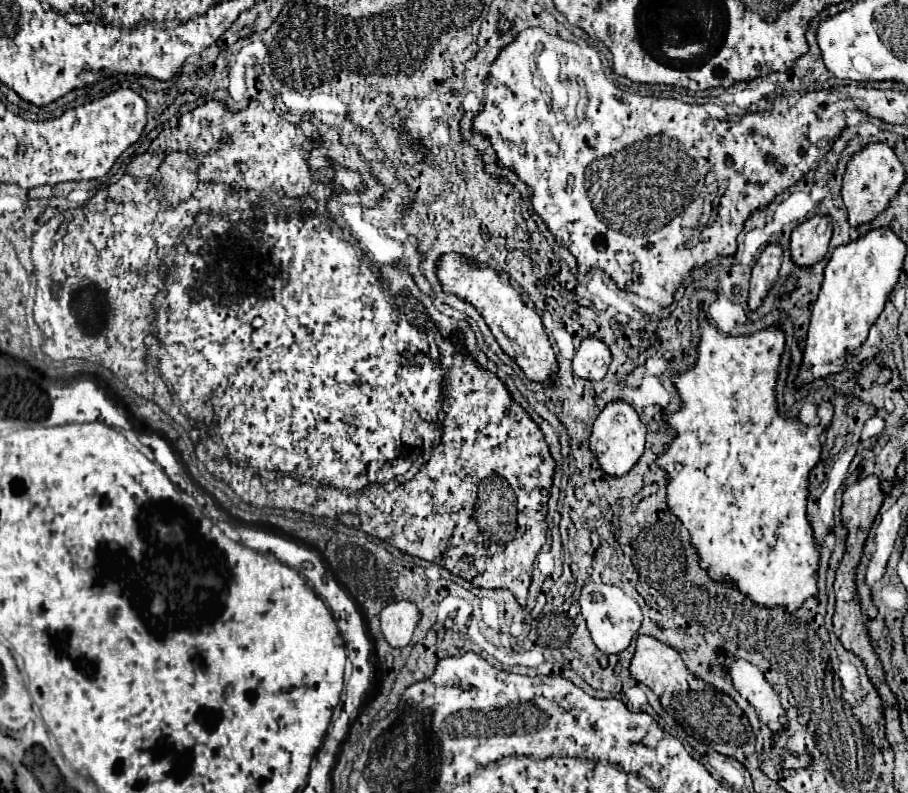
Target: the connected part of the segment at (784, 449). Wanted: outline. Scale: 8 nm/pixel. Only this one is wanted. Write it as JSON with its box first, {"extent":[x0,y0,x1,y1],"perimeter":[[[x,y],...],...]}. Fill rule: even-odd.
{"extent":[656,318,832,612],"perimeter":[[[706,318],[700,320],[700,346],[698,346],[698,364],[694,370],[684,372],[674,376],[674,384],[680,392],[680,398],[684,402],[684,408],[668,414],[666,420],[670,426],[676,428],[678,436],[676,440],[668,446],[668,450],[656,460],[656,464],[660,468],[664,468],[668,472],[668,506],[670,512],[676,514],[682,524],[690,530],[692,534],[692,542],[696,544],[696,552],[700,556],[700,566],[710,570],[712,580],[734,580],[740,588],[740,592],[748,594],[752,602],[756,604],[764,604],[768,608],[774,608],[776,604],[782,604],[788,608],[788,612],[794,612],[796,608],[800,608],[800,604],[810,598],[816,596],[818,588],[816,588],[816,572],[818,572],[818,546],[814,544],[814,534],[812,528],[804,516],[804,508],[806,508],[806,498],[808,498],[808,474],[810,470],[820,462],[820,436],[826,430],[826,426],[832,420],[832,404],[824,402],[818,406],[818,416],[822,418],[822,422],[818,426],[804,426],[798,420],[788,420],[780,414],[776,398],[774,398],[774,386],[776,386],[776,378],[778,378],[778,364],[780,364],[780,356],[784,350],[784,334],[780,332],[780,328],[766,328],[760,330],[752,336],[728,336],[718,332],[718,328],[714,328]]]}

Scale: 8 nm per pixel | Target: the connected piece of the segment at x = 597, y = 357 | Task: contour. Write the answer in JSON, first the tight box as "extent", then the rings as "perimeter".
{"extent":[572,338,610,380],"perimeter":[[[598,338],[582,340],[574,360],[572,370],[584,380],[602,380],[610,366],[610,350]]]}

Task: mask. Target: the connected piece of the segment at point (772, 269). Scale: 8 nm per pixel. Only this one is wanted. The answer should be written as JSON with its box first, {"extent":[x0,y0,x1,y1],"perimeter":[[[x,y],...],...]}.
{"extent":[748,244,782,310],"perimeter":[[[768,244],[752,268],[752,280],[750,280],[750,292],[748,292],[750,310],[758,310],[762,306],[770,288],[778,280],[780,264],[782,264],[782,248],[778,244]]]}

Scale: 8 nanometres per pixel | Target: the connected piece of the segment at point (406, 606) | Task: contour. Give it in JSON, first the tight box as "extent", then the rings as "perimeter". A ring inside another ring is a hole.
{"extent":[380,602,420,648],"perimeter":[[[394,602],[380,612],[380,628],[392,648],[402,648],[410,644],[418,620],[420,612],[412,602]]]}

